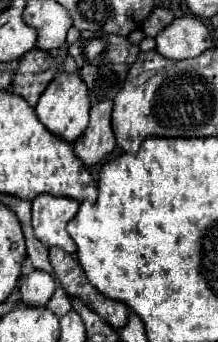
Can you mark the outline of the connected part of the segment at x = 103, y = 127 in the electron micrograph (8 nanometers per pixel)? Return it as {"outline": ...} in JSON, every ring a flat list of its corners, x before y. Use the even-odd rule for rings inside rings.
{"outline":[[104,100,96,102,90,108,90,124,86,132,74,142,74,152,86,166,104,162,108,154,116,148,110,116,112,106,108,106]]}

